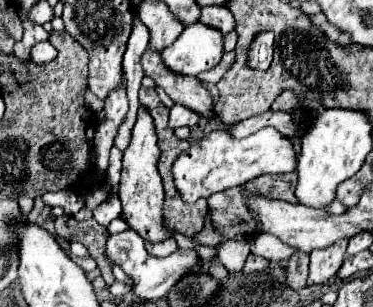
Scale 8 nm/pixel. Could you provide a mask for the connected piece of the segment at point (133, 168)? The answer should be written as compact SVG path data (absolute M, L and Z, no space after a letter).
M140 107L136 125L132 129L130 147L124 153L118 195L122 201L122 219L126 221L126 225L134 229L144 241L150 241L150 243L160 243L174 235L174 231L164 227L164 213L162 213L164 189L162 189L162 179L158 173L158 157L160 157L160 149L158 149L158 139L156 139L152 117L148 115L144 107Z

